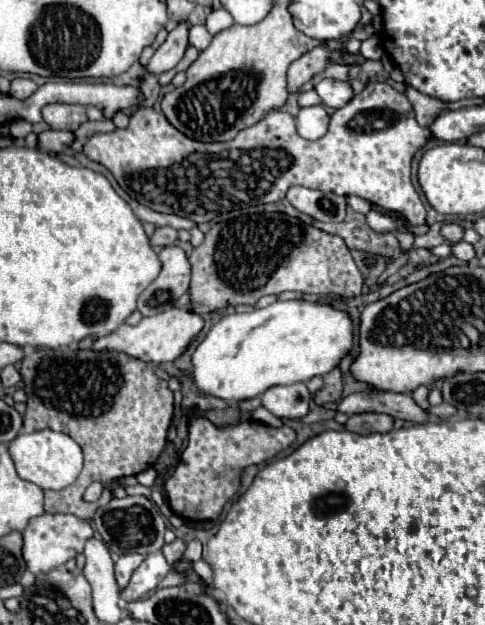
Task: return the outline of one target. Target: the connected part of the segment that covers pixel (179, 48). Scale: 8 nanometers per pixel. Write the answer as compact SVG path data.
M181 22L173 32L169 32L167 40L155 50L155 54L153 54L153 58L147 62L145 70L147 70L149 74L159 76L161 72L167 72L167 70L175 68L177 62L183 58L187 46L189 46L189 40L187 40L189 34L187 34L187 32L189 32L189 28L187 28L185 22Z

